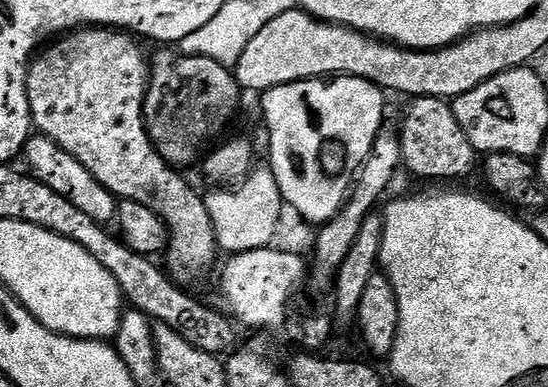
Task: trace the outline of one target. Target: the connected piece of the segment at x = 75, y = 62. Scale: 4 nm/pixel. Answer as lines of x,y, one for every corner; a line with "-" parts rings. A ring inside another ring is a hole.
83,27
59,36
31,60
26,70
26,95
30,119
39,134
52,140
68,155
74,156
115,198
135,201
157,213
168,230
168,269
171,274
202,273
220,257
214,220
202,197
170,166
150,140
144,120
148,88
148,53
129,32
109,27

